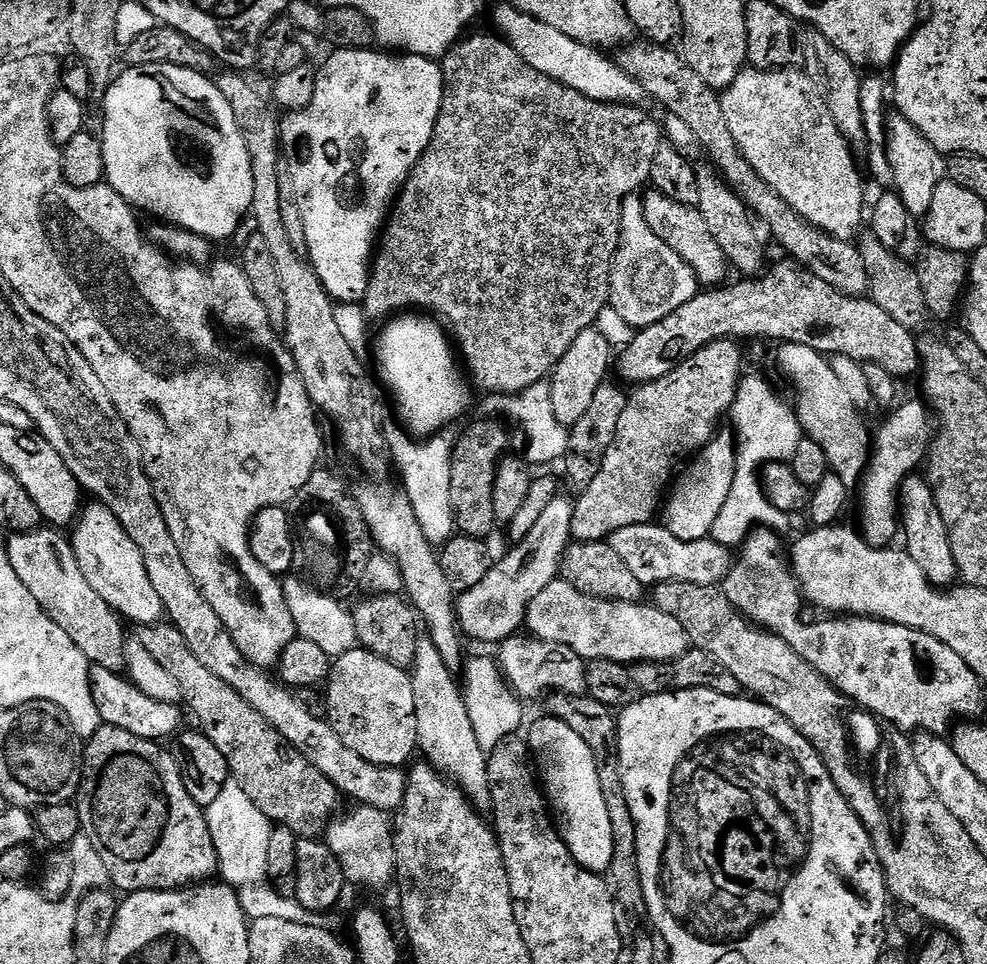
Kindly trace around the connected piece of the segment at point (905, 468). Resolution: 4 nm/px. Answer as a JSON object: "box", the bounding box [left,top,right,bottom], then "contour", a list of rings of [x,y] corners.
{"box":[858,399,934,548],"contour":[[[919,399],[916,400],[906,402],[902,406],[897,405],[894,408],[897,409],[883,422],[877,434],[875,431],[872,440],[873,452],[858,486],[858,493],[860,492],[860,522],[862,524],[860,530],[867,544],[875,548],[887,548],[894,542],[892,540],[895,536],[897,539],[900,530],[898,513],[900,484],[905,477],[915,473],[919,469],[917,468],[919,465],[920,467],[923,465],[923,462],[927,459],[928,448],[934,435],[934,424],[927,405]]]}

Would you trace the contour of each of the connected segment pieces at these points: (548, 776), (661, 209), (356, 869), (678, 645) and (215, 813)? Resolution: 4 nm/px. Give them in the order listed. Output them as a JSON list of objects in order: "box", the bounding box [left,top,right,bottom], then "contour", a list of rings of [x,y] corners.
[{"box":[526,714,616,873],"contour":[[[547,714],[541,717],[541,720],[527,725],[526,743],[538,769],[538,780],[554,817],[556,830],[566,842],[570,854],[586,870],[607,873],[614,858],[616,839],[610,826],[610,810],[602,794],[600,771],[590,754],[590,746],[586,746],[586,742],[566,726],[566,722]]]},{"box":[642,190,729,286],"contour":[[[655,190],[645,191],[642,199],[646,226],[650,226],[650,230],[654,230],[654,234],[658,234],[658,238],[662,238],[662,242],[666,242],[666,246],[670,246],[670,250],[674,250],[674,254],[678,254],[678,258],[682,258],[682,262],[694,270],[701,285],[720,286],[729,279],[728,259],[722,254],[722,246],[718,246],[718,241],[710,234],[706,221],[696,207],[674,202],[672,198],[666,198],[666,194]]]},{"box":[326,804,396,888],"contour":[[[365,804],[352,806],[346,812],[333,819],[326,829],[326,843],[334,850],[334,858],[342,862],[345,881],[349,885],[373,884],[376,888],[391,885],[396,875],[396,851],[392,837],[394,824],[389,813]]]},{"box":[526,578,690,666],"contour":[[[558,578],[530,602],[526,628],[538,640],[570,646],[584,661],[609,660],[629,666],[638,662],[666,662],[687,652],[690,645],[686,630],[682,630],[670,614],[662,614],[651,603],[599,600],[574,590],[568,581]]]},{"box":[205,780,321,927],"contour":[[[228,780],[217,800],[205,809],[205,816],[211,841],[214,842],[221,879],[235,890],[249,921],[277,918],[298,925],[321,927],[321,913],[307,911],[295,897],[284,896],[273,887],[267,869],[267,847],[270,846],[270,834],[274,826],[251,802],[236,780]]]}]

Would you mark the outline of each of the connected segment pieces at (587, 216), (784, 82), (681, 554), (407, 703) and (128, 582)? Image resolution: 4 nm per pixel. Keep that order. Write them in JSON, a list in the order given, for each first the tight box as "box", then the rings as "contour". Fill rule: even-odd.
[{"box":[362,35,662,394],"contour":[[[495,35],[470,36],[453,44],[448,55],[443,57],[444,101],[440,107],[438,122],[434,126],[430,146],[422,154],[422,158],[418,158],[418,162],[412,167],[412,173],[398,193],[394,204],[394,218],[389,219],[382,229],[382,243],[375,249],[374,259],[370,264],[362,307],[372,322],[384,322],[409,310],[437,312],[432,314],[441,321],[448,320],[447,327],[458,345],[463,367],[470,380],[472,375],[471,383],[476,383],[482,391],[488,392],[484,394],[515,394],[547,381],[562,354],[570,350],[574,338],[578,338],[582,330],[593,327],[604,308],[606,312],[609,307],[610,274],[620,245],[622,202],[626,197],[639,193],[649,183],[650,166],[662,142],[662,128],[643,112],[643,107],[603,104],[600,100],[591,100],[578,94],[578,90],[570,90],[550,78],[540,76],[534,66],[527,64],[509,44]]]},{"box":[720,66,866,242],"contour":[[[793,66],[767,72],[761,68],[745,67],[738,78],[734,78],[732,85],[723,89],[720,105],[738,150],[769,188],[773,188],[803,220],[814,227],[829,232],[839,240],[852,242],[857,239],[862,228],[860,223],[866,220],[864,184],[860,181],[848,141],[834,126],[834,118],[830,118],[826,102],[803,70]]]},{"box":[610,522,734,586],"contour":[[[653,522],[642,526],[626,526],[610,538],[614,554],[626,562],[626,567],[646,586],[665,584],[666,582],[690,582],[698,586],[716,586],[724,579],[734,563],[733,553],[711,538],[682,542],[674,538],[663,523]]]},{"box":[326,646,418,768],"contour":[[[357,646],[348,652],[340,652],[335,657],[326,681],[326,695],[328,723],[332,725],[338,738],[342,738],[342,742],[346,742],[346,746],[350,746],[354,754],[358,754],[358,758],[366,758],[366,762],[374,762],[378,766],[404,768],[413,759],[411,756],[417,755],[418,718],[414,710],[414,686],[411,675],[405,669],[394,666],[378,658],[378,654]]]},{"box":[70,502,165,626],"contour":[[[92,502],[81,511],[70,532],[72,549],[86,574],[86,582],[98,590],[98,594],[125,621],[133,620],[136,626],[155,626],[165,619],[162,598],[154,591],[150,574],[146,574],[146,562],[142,562],[142,550],[134,546],[134,538],[122,530],[122,522],[99,502]]]}]

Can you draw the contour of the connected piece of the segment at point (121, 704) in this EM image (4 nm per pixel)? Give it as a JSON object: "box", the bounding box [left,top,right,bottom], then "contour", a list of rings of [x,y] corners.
{"box":[88,664,181,742],"contour":[[[101,664],[91,665],[88,669],[90,674],[90,690],[94,702],[98,706],[98,714],[104,724],[114,726],[118,730],[130,730],[138,738],[146,738],[157,742],[167,741],[167,736],[175,737],[181,731],[180,704],[170,702],[158,702],[150,698],[150,694],[142,694],[138,686],[125,678],[120,672],[106,670]]]}

